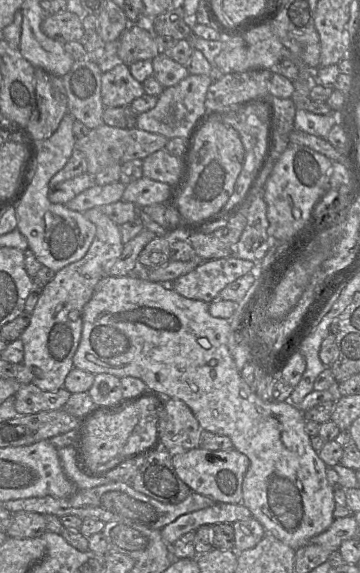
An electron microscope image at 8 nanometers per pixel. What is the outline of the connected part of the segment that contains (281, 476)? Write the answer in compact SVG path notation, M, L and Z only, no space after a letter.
M133 274L125 276L106 276L98 282L90 301L83 309L82 334L79 345L73 356L73 366L95 375L99 373L108 373L118 378L126 376L139 378L146 384L147 389L159 391L164 395L167 395L168 398L176 398L186 403L202 429L217 435L229 437L234 448L245 454L249 459L249 467L242 482L242 503L251 511L253 517L262 524L267 534L273 535L291 548L297 550L298 548L307 545L313 537L326 531L335 519L334 489L327 479L327 465L311 445L310 436L307 434L305 428L304 414L298 408L298 405L294 405L289 399L283 402L264 401L260 399L256 392L254 392L243 380L228 353L228 336L230 329L230 320L216 318L209 313L209 303L201 300L188 299L178 294L172 289L172 283L169 285L152 282L150 280L139 278Z

